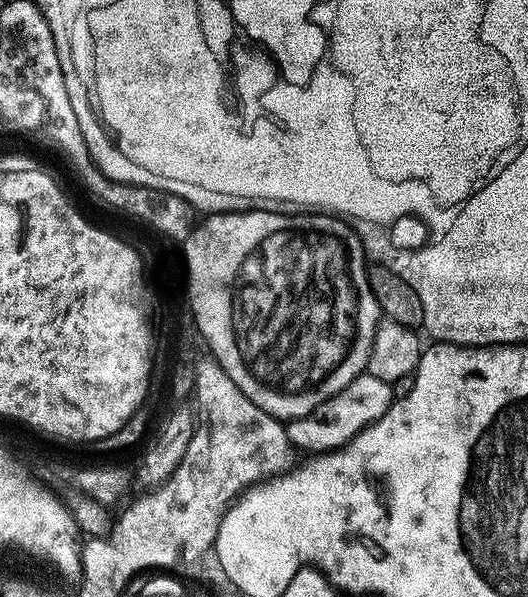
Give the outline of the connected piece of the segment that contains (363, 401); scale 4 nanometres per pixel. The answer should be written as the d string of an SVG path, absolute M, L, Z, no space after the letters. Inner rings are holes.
M365 371L353 379L345 389L338 391L338 395L326 398L310 415L287 422L288 438L293 447L297 450L305 449L305 454L308 455L331 453L333 449L343 449L344 445L357 437L366 426L373 425L375 421L382 419L382 415L386 415L386 411L392 406L393 400L391 381L383 381Z

